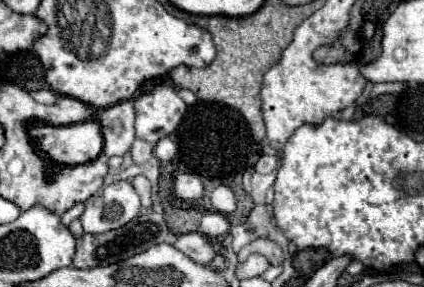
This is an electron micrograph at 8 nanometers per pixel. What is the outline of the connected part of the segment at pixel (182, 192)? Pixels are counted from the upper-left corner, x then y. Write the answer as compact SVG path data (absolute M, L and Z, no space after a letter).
M179 173L175 177L175 183L173 183L173 197L177 201L183 201L183 203L195 203L199 199L203 199L205 195L205 189L203 189L203 183L197 175L193 173Z

